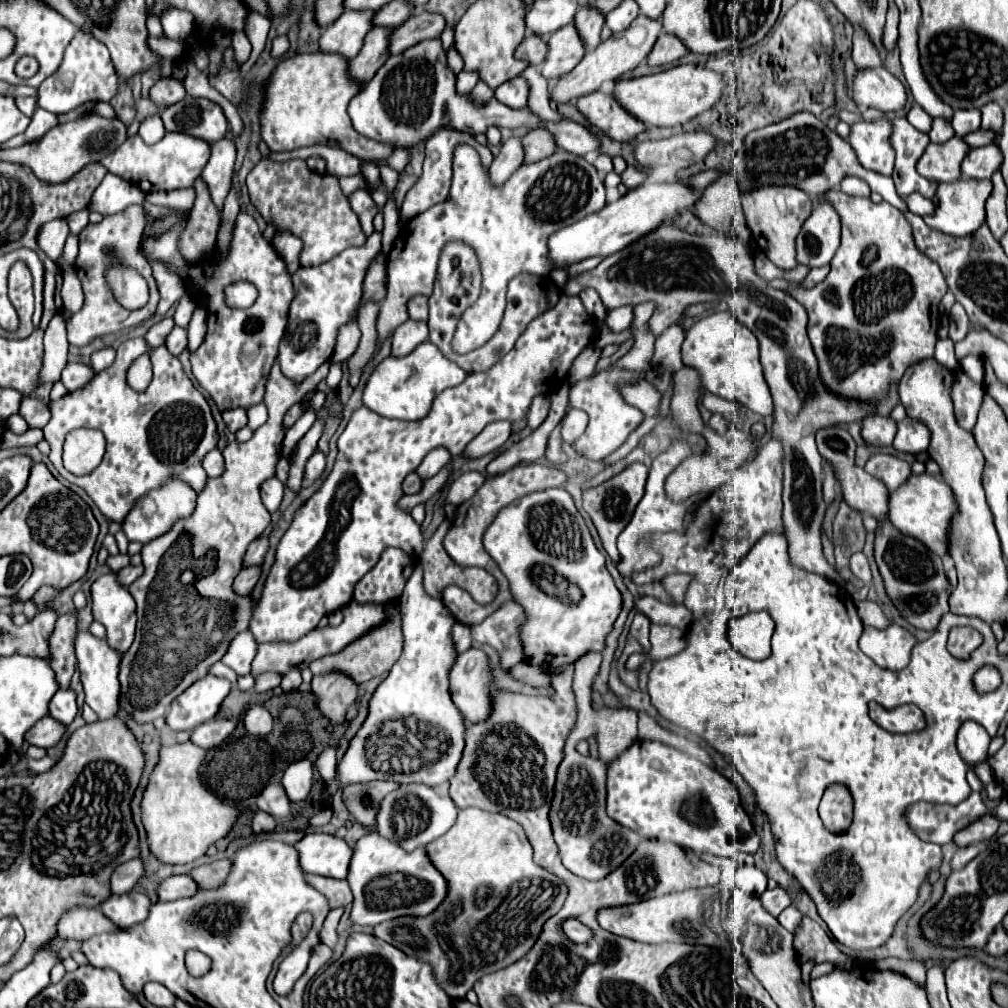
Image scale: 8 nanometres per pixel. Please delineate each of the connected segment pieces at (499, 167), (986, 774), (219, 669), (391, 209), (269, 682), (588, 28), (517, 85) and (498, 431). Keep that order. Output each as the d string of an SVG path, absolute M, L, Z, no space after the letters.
M510 137L502 143L500 153L494 157L492 165L488 167L488 179L494 187L506 183L506 179L522 165L522 143L518 137Z
M988 762L977 764L975 765L974 769L979 779L985 785L994 781L994 773Z
M220 661L218 663L214 663L210 669L208 669L208 673L212 673L212 675L218 675L218 677L224 677L224 679L228 679L230 683L232 683L232 687L236 685L236 679L238 679L238 675L230 669L230 667L226 667L226 665L222 665Z
M392 199L384 205L384 228L382 231L382 252L388 255L393 248L394 239L400 232L398 226L398 211Z
M263 673L255 679L255 690L265 692L273 690L281 683L282 676L274 673Z
M578 9L574 15L574 27L586 49L594 49L600 41L600 29L604 25L602 13L590 13L590 9Z
M514 77L512 81L506 81L494 91L494 97L512 109L522 109L528 103L528 83L522 77Z
M508 421L490 423L490 425L486 425L486 429L482 429L482 433L478 433L478 437L474 437L474 441L470 441L470 445L464 449L462 455L466 459L484 457L484 455L496 451L498 447L502 447L508 437L510 437L510 423Z

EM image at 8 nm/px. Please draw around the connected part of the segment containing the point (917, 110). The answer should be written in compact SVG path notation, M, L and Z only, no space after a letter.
M914 103L912 109L908 111L908 121L910 121L918 131L924 131L924 133L928 133L928 131L930 131L930 125L932 125L932 117L930 117L922 107L918 107L916 103Z

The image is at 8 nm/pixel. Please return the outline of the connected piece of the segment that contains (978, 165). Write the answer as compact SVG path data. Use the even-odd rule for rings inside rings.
M986 145L972 149L962 161L962 177L968 179L990 179L996 169L1002 165L1002 153L998 145Z

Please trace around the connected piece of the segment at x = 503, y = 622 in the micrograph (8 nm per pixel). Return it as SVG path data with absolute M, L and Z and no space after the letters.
M506 601L500 609L496 609L492 615L488 615L482 623L470 627L472 631L472 639L480 645L490 645L492 649L498 651L500 655L500 667L502 669L514 669L514 665L522 665L522 643L518 641L518 629L520 629L520 621L524 619L522 609L516 605L516 601Z

